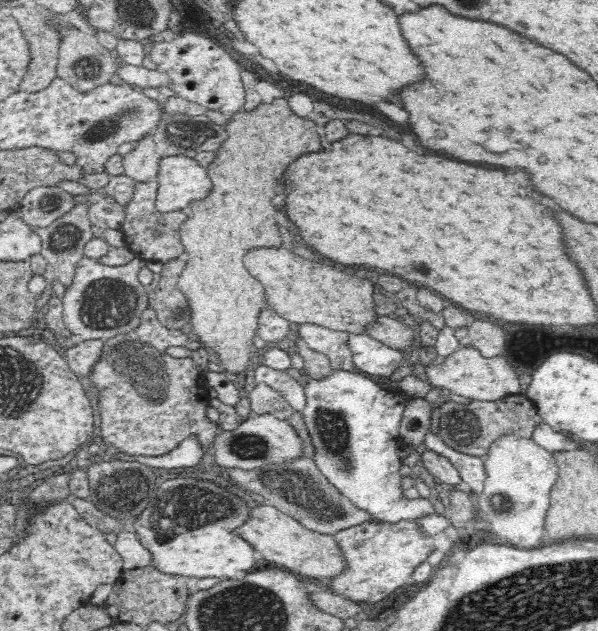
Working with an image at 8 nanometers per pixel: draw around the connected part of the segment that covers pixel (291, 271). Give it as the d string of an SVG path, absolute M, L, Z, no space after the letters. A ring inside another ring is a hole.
M258 248L246 256L246 268L261 282L266 292L269 308L259 316L258 336L265 342L282 342L290 330L290 322L315 324L340 332L366 334L377 321L377 304L374 293L378 291L374 278L360 278L346 273L331 264L318 264L304 260L284 248Z

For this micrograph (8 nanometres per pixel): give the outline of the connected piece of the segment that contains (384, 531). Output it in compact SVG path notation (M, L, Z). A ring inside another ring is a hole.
M412 519L398 520L398 522L368 521L358 526L336 531L332 536L334 536L336 543L340 545L340 549L344 553L347 569L336 578L330 579L327 586L336 594L365 605L387 599L397 588L402 588L402 586L412 582L412 572L435 549L434 536L424 532L421 524Z

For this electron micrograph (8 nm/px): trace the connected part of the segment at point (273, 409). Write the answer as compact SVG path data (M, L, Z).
M257 383L247 391L243 392L247 395L254 415L259 414L271 414L280 420L287 420L295 412L296 406L292 403L288 403L285 398L279 393L276 392L273 388L270 388L267 384Z

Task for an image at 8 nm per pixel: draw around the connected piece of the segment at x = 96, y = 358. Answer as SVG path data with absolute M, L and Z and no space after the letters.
M103 339L82 341L70 346L62 355L78 377L93 380L94 368L102 360L104 346L106 346L106 341Z

